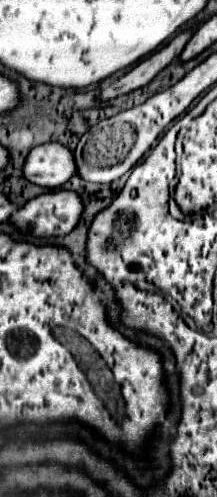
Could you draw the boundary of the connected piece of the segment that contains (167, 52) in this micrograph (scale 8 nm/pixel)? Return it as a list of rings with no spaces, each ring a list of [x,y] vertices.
[[[192,25],[190,29],[180,31],[166,47],[162,47],[160,51],[148,55],[134,69],[130,69],[126,75],[122,75],[118,81],[114,81],[112,85],[104,87],[100,91],[100,99],[108,101],[108,99],[114,99],[118,95],[126,95],[126,93],[130,93],[130,91],[134,91],[138,87],[148,85],[166,65],[170,65],[182,53],[182,49],[192,39],[192,35],[196,33],[196,29],[198,29],[198,25]]]

